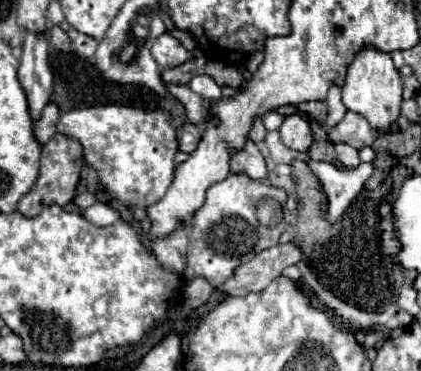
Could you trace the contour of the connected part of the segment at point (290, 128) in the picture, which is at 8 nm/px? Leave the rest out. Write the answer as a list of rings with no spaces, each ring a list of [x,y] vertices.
[[[288,115],[280,125],[280,137],[286,147],[296,151],[308,151],[312,145],[310,123],[300,115]]]

